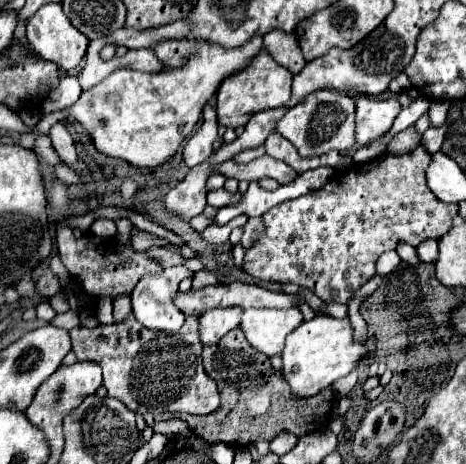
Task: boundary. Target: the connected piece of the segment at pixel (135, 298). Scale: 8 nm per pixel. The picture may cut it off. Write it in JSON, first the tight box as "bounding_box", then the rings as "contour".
{"bounding_box":[132,265,194,331],"contour":[[[184,265],[166,267],[164,273],[156,275],[156,277],[150,277],[150,275],[142,277],[142,281],[138,281],[138,285],[132,291],[132,309],[134,309],[136,321],[152,331],[178,331],[184,325],[186,317],[180,309],[174,307],[172,297],[178,291],[178,283],[186,277],[194,277],[194,271],[190,271]]]}

